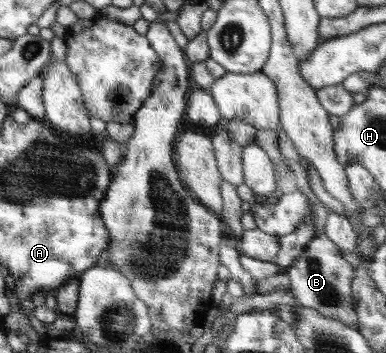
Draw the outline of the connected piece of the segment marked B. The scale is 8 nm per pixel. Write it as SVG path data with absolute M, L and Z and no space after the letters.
M315 236L310 240L305 251L285 272L289 275L287 291L293 294L299 304L356 328L356 312L352 305L354 268L343 259L338 246L327 236Z

